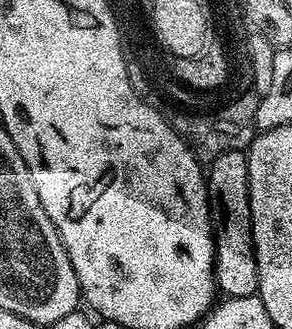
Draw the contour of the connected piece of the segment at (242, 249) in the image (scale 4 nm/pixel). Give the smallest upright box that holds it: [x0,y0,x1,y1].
[205,150,259,298]

